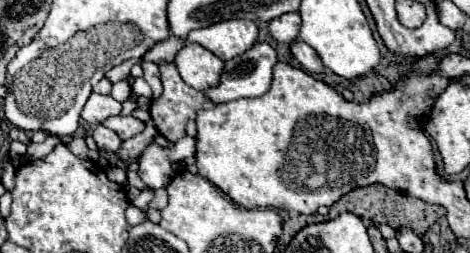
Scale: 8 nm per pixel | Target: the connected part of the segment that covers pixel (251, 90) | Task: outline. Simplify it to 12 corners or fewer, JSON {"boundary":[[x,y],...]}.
{"boundary":[[257,42],[225,62],[215,104],[263,96],[271,86],[275,48]]}

